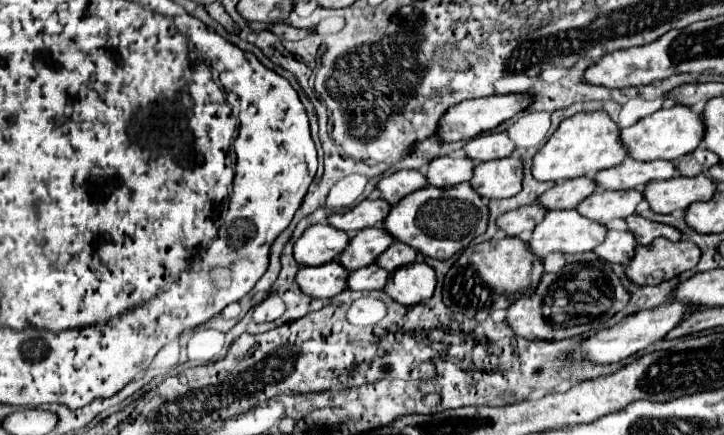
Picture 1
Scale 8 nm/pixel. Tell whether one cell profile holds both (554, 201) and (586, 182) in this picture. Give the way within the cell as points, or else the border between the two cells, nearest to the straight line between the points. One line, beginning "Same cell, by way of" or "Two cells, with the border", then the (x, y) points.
Same cell, by way of (556, 205)

